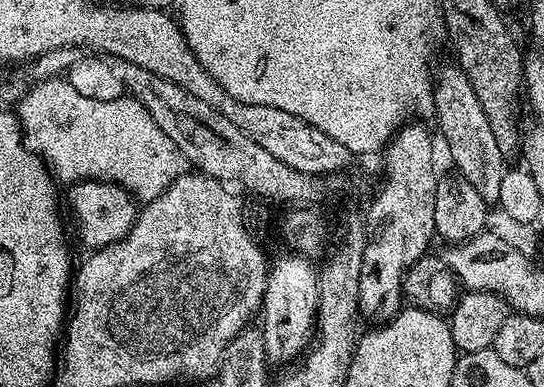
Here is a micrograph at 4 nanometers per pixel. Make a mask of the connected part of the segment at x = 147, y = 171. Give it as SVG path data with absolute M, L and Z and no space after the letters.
M65 79L39 81L29 87L30 93L23 92L17 102L16 115L22 123L26 144L46 162L59 182L111 181L129 191L131 197L145 203L158 197L187 168L188 162L176 143L156 127L145 107L133 97L97 101L80 95L80 91Z

